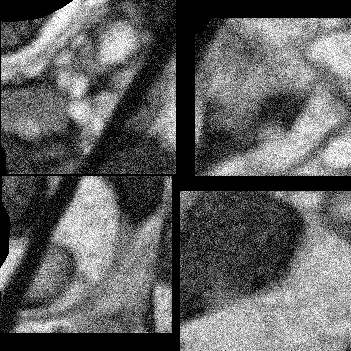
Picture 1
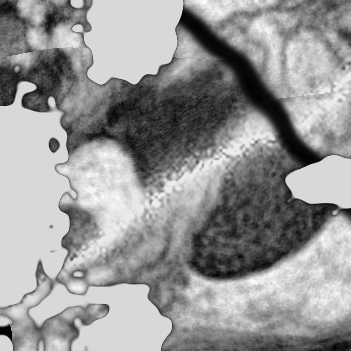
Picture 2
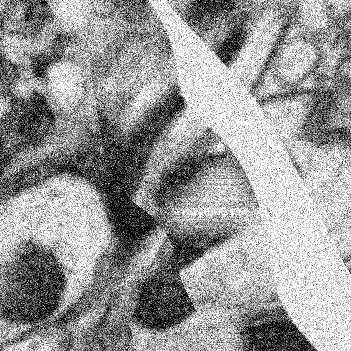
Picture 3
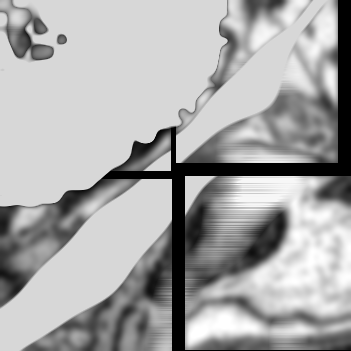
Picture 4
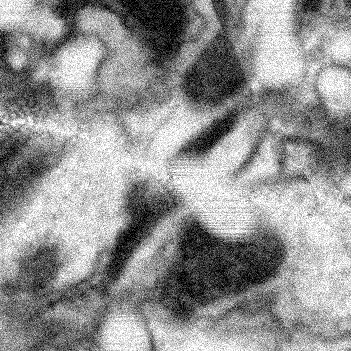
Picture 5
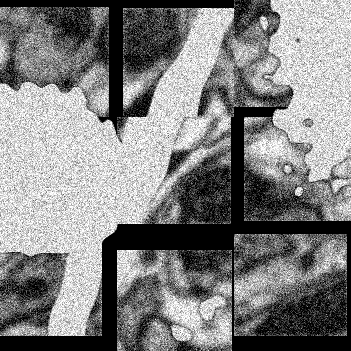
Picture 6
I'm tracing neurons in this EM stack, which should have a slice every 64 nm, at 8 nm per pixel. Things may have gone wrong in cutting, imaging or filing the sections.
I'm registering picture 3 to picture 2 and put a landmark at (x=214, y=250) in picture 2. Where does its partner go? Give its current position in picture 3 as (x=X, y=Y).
(x=159, y=294)

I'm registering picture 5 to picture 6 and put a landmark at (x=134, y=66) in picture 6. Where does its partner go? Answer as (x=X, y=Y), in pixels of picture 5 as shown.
(x=200, y=107)

